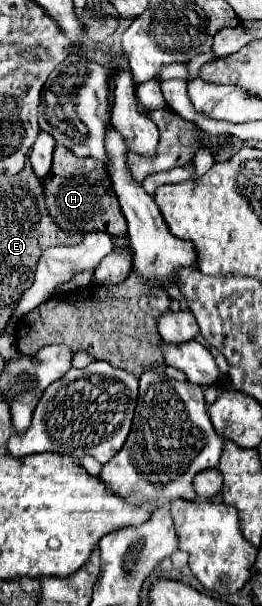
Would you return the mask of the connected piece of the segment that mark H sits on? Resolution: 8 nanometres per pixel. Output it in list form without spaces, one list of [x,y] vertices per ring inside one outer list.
[[[57,145],[51,171],[43,181],[43,191],[51,219],[55,219],[55,223],[59,223],[65,233],[85,235],[89,231],[103,231],[121,239],[127,235],[127,219],[121,213],[119,199],[113,191],[109,171],[103,161],[91,157],[79,159],[65,147]]]

